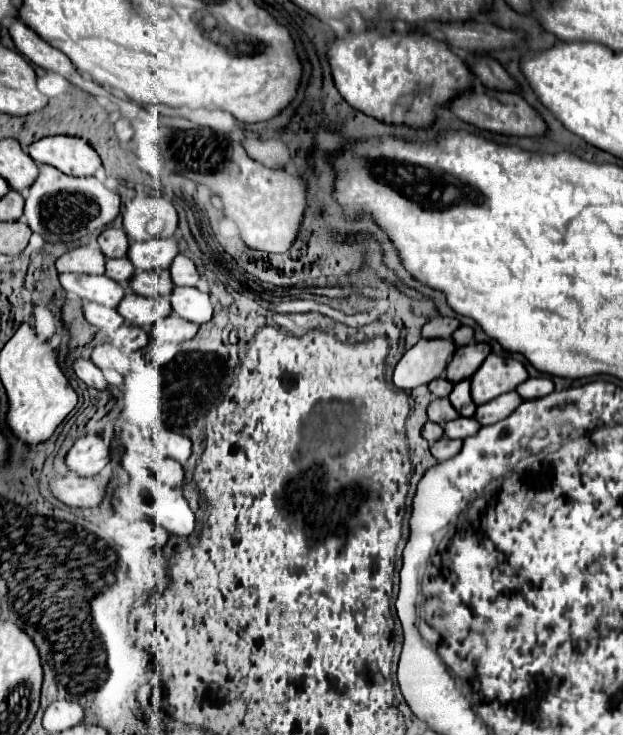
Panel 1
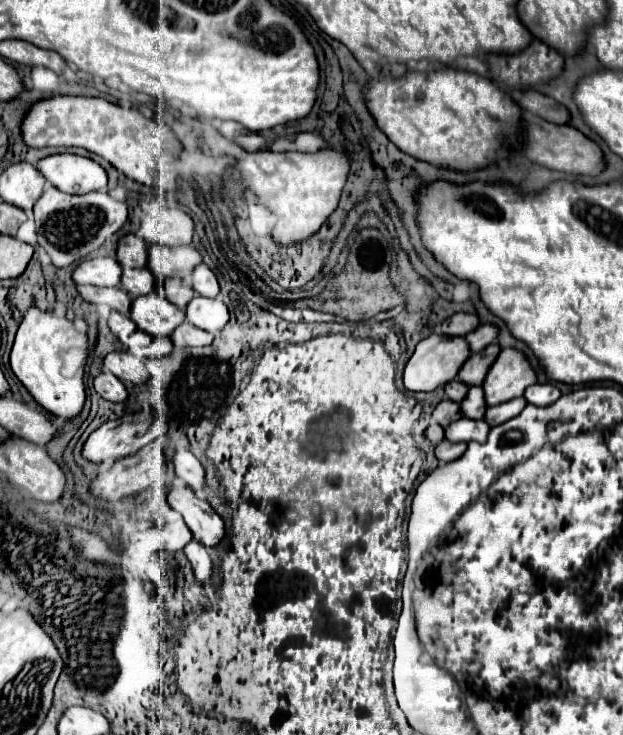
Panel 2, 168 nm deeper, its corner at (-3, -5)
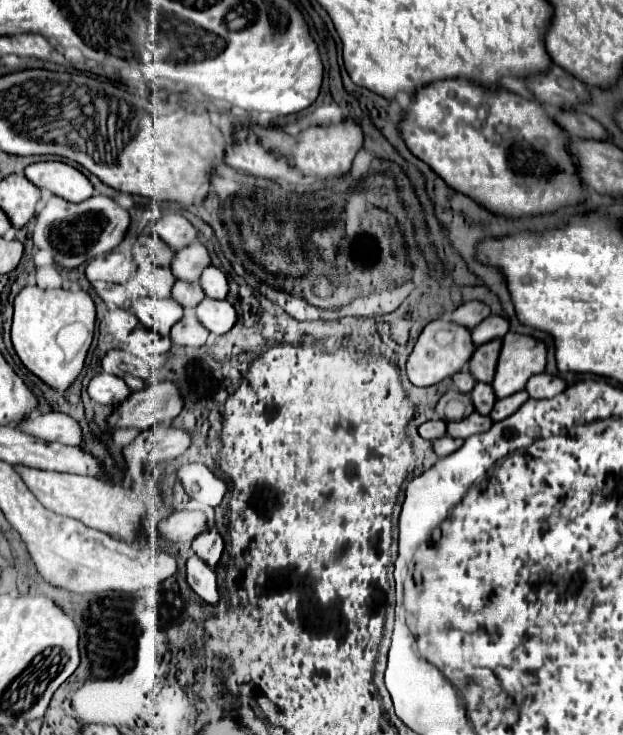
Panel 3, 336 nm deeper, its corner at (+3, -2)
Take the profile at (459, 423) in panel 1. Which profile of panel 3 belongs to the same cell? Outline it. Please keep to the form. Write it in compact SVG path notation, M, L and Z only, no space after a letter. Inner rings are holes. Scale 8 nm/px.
M473 411L469 417L461 419L461 421L451 421L447 423L447 435L451 437L461 437L461 439L467 439L475 433L485 433L489 431L493 425L491 417L489 415L481 415L477 411Z

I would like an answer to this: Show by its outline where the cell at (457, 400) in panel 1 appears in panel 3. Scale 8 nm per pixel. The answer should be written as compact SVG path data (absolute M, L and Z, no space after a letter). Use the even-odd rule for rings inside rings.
M477 383L473 393L471 393L471 397L473 397L475 411L483 413L483 415L489 415L493 405L495 405L495 401L497 401L497 397L493 393L493 387L489 383Z

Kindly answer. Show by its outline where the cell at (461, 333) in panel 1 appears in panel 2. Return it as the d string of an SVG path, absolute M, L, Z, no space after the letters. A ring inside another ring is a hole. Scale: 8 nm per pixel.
M481 324L479 328L475 328L473 332L469 332L465 336L465 340L469 342L471 352L481 352L481 348L489 346L495 338L497 338L497 328L491 326L491 324Z

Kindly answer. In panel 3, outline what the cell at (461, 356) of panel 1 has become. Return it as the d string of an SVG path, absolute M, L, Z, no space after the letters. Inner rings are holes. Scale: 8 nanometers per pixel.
M493 339L481 347L477 347L477 351L471 357L471 373L477 381L483 383L491 383L495 377L495 367L497 367L497 359L501 353L501 339Z

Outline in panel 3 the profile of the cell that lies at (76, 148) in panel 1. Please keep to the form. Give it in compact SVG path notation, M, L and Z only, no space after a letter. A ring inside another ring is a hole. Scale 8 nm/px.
M43 161L33 163L25 169L25 177L39 189L47 189L57 197L63 197L71 203L81 203L93 195L89 179L61 161Z

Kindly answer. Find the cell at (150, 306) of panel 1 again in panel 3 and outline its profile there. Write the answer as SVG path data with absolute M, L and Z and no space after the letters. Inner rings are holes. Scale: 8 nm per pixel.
M141 297L133 301L133 313L137 315L139 323L147 329L153 329L161 335L169 335L171 327L183 317L183 307L167 297L167 299L153 299L153 297Z

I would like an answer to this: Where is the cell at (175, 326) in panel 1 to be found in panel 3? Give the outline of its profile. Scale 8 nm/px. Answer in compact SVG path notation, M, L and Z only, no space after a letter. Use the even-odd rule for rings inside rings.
M187 311L171 329L171 341L175 345L189 345L189 347L203 347L209 337L209 331L199 323L193 311Z

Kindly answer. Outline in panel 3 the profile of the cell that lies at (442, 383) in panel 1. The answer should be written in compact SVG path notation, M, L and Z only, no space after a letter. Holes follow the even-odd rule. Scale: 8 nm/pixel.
M463 369L463 371L459 371L459 373L453 375L453 383L455 383L455 387L457 387L459 391L471 393L471 389L473 389L475 383L477 383L477 379L475 379L467 369Z

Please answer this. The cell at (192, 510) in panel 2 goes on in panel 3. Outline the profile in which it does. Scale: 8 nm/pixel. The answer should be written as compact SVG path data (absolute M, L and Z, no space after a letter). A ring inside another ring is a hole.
M213 529L209 533L205 533L203 537L197 537L193 541L193 551L199 559L203 559L211 569L217 567L221 553L223 553L223 539L219 533L215 533Z

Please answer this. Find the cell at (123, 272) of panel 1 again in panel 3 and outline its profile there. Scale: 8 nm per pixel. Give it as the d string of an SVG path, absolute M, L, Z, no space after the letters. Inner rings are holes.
M149 265L149 267L139 267L135 277L127 283L127 287L133 293L133 297L167 299L171 297L171 287L175 281L177 279L169 267Z

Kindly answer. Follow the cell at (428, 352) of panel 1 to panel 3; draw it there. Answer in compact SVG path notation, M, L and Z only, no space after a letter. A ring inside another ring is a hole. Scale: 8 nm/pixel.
M435 319L423 329L423 333L419 335L415 349L407 361L409 381L417 387L437 385L439 381L453 377L457 371L461 371L461 367L471 359L473 351L475 351L475 345L471 341L471 331L467 327L447 321L447 319Z

